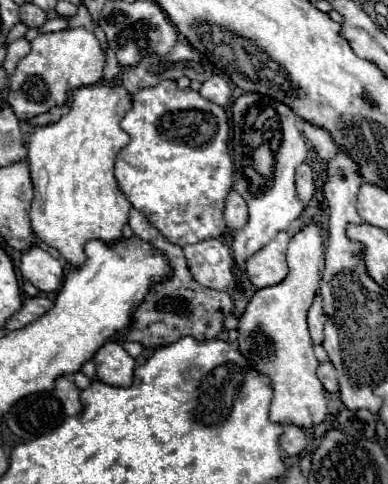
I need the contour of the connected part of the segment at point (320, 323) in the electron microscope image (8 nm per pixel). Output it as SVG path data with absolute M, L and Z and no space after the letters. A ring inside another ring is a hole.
M316 294L308 310L308 328L310 328L310 336L314 344L322 344L324 322L326 322L326 314L324 314L324 304L322 304L322 294Z

